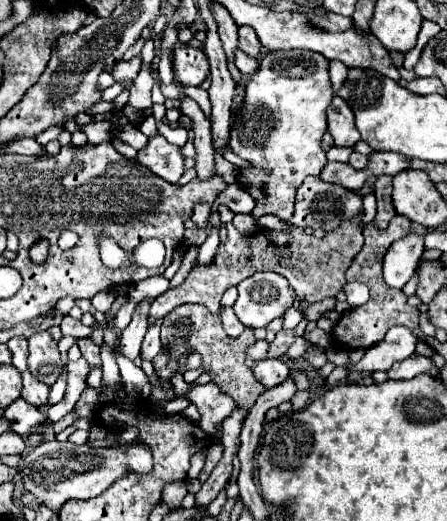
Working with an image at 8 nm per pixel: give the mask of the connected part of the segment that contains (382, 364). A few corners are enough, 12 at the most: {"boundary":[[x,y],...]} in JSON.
{"boundary":[[397,326],[349,372],[373,374],[415,352],[419,339]]}

